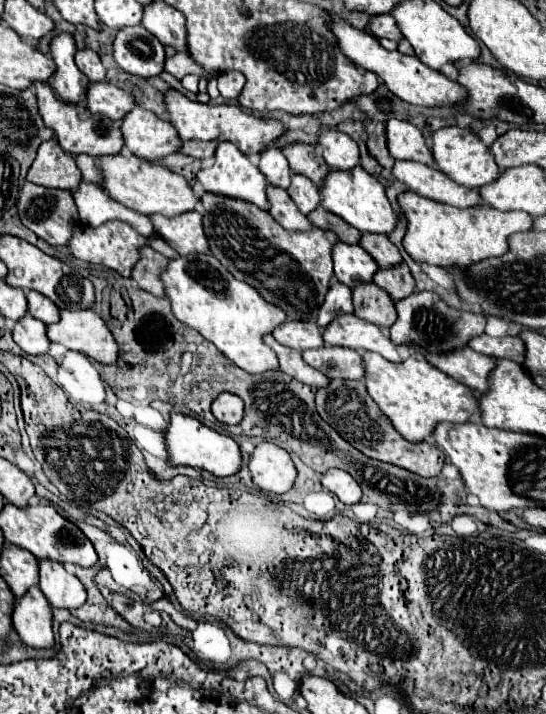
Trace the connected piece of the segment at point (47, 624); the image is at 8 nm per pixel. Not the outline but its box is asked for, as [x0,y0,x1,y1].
[13,585,53,649]

